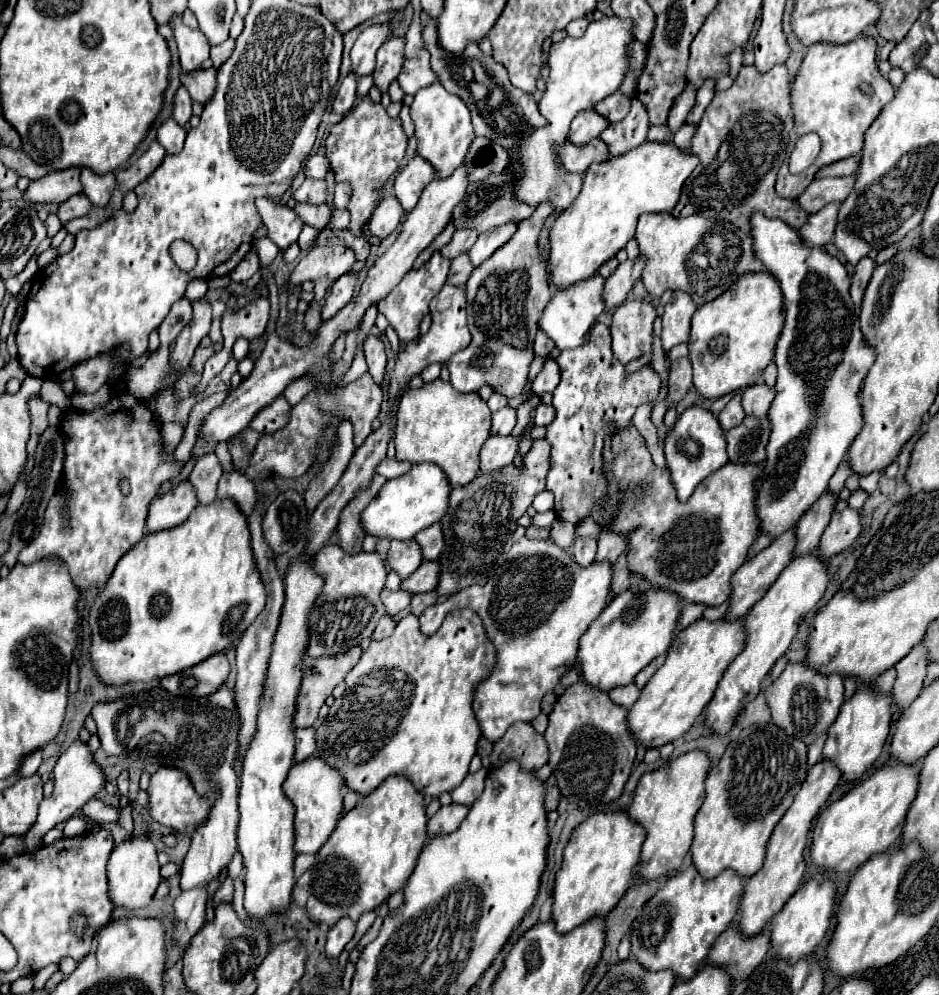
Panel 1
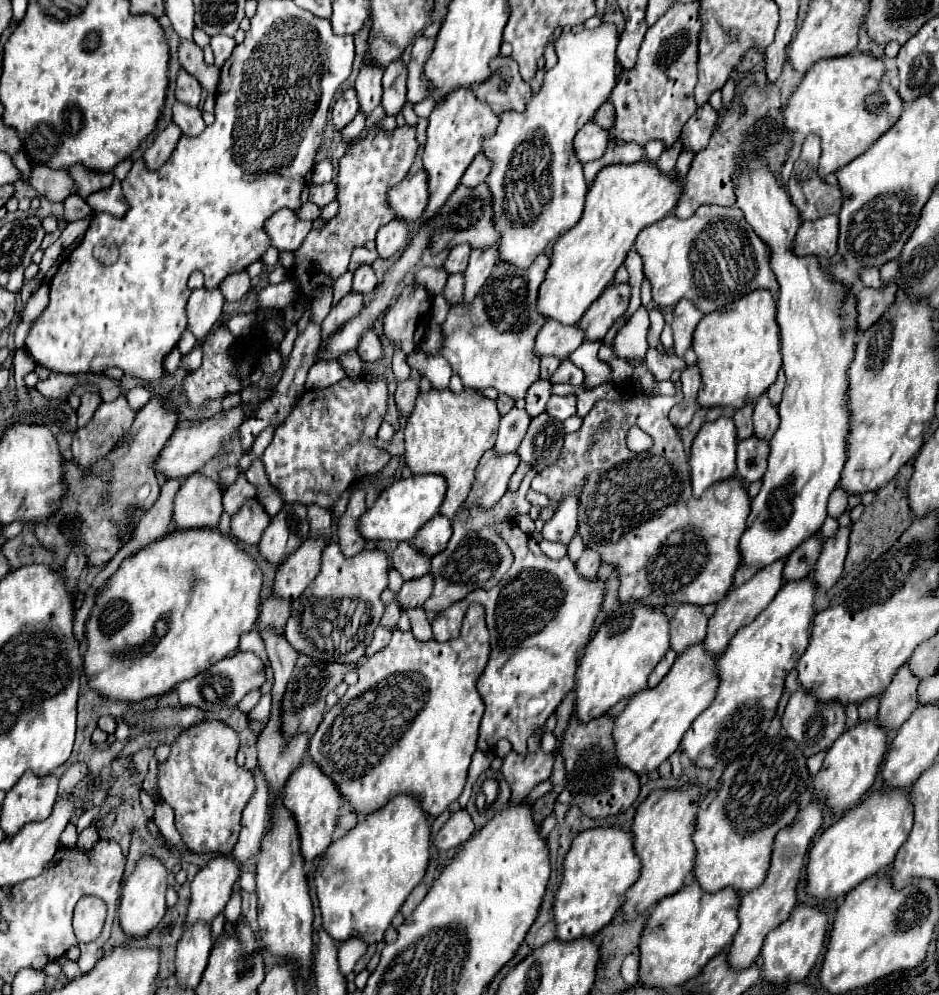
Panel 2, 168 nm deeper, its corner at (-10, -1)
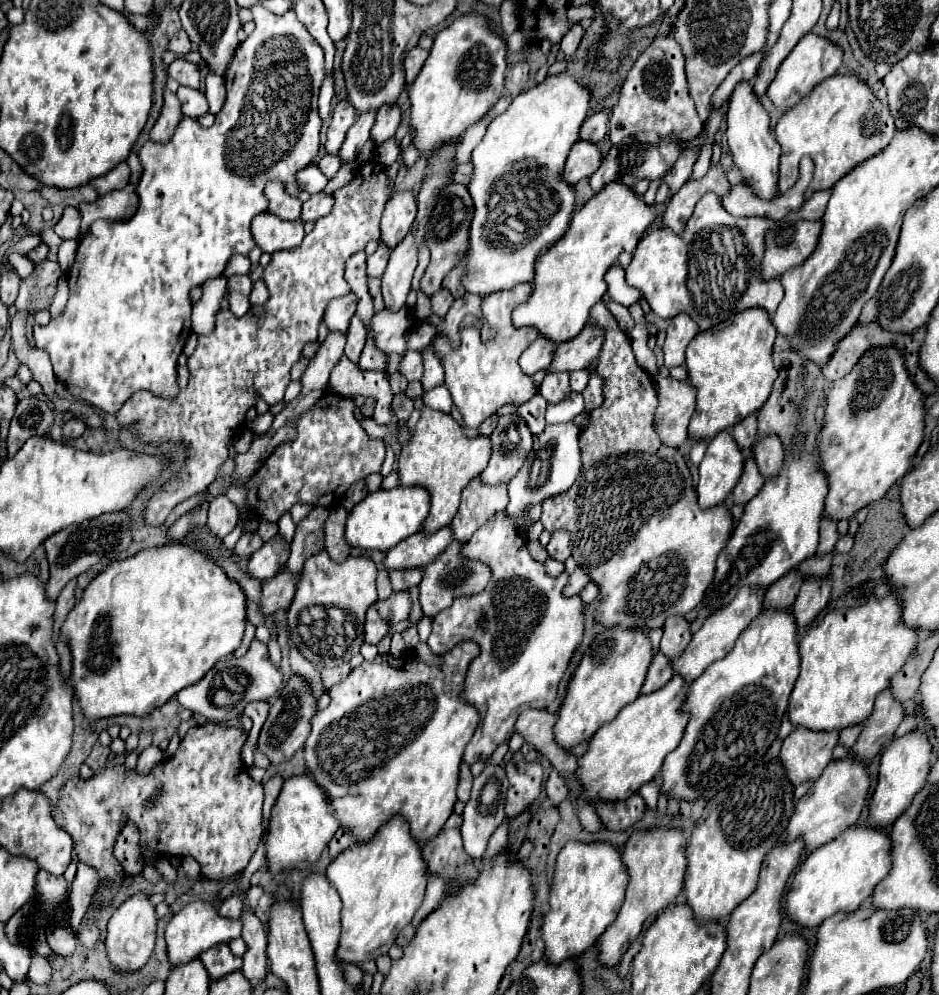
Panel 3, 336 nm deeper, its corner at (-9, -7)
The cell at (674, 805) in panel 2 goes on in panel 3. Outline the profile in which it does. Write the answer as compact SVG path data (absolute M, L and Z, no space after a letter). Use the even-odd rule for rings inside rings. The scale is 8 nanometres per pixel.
M651 827L633 831L629 841L623 849L623 863L629 871L629 885L625 893L625 903L617 915L617 919L607 927L607 931L599 939L601 947L601 963L611 967L617 965L623 957L623 953L629 949L629 945L635 941L635 937L641 933L641 927L645 921L655 917L661 909L665 909L669 903L675 901L679 891L683 889L683 877L687 869L687 839L681 829L673 827Z

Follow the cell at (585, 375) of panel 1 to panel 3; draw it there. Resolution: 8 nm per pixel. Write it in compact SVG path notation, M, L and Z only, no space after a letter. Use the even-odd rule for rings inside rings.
M557 529L551 535L549 545L545 547L549 557L557 559L557 561L565 561L571 555L571 545L569 545L569 531L567 529Z

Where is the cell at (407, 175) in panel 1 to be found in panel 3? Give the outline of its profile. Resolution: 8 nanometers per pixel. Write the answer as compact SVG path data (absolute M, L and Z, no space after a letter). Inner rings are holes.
M413 191L393 193L383 209L381 217L381 241L387 247L395 247L409 233L417 215L417 199Z

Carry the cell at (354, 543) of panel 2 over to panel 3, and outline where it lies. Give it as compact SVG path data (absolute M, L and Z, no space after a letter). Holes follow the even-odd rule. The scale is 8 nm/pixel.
M343 507L331 509L329 519L325 521L325 551L333 561L345 561L351 553L349 543L345 541L345 523L349 513Z

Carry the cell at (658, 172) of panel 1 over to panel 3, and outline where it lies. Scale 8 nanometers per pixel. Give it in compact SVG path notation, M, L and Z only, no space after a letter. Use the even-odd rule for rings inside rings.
M617 181L605 185L575 211L567 233L535 265L533 295L513 311L513 325L533 325L543 337L563 343L579 335L587 325L589 313L607 291L605 273L621 253L633 253L647 227L657 219L655 205L647 205L631 187Z

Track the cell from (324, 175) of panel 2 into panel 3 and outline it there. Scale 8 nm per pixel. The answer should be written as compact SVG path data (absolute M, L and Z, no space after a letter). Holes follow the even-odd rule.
M307 165L307 169L301 169L297 173L297 181L299 181L299 185L301 185L303 191L307 191L309 195L313 195L313 193L323 191L329 179L323 175L323 171L317 165Z

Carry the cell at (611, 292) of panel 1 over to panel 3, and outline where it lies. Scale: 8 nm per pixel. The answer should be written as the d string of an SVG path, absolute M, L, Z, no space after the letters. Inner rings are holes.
M587 323L577 337L557 345L553 365L549 369L551 371L583 369L585 365L589 365L591 361L595 361L599 357L603 341L605 341L605 335L603 335L601 327Z

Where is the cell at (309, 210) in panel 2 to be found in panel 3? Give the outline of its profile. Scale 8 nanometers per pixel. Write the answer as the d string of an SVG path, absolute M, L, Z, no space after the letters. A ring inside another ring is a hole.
M277 181L267 183L265 195L269 197L269 213L285 219L285 221L299 221L301 219L301 199L293 199L285 195L283 187Z

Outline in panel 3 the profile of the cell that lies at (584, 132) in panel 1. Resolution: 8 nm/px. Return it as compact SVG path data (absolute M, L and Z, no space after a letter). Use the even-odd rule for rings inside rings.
M577 141L567 157L563 177L567 183L575 185L577 181L591 177L599 169L599 165L601 165L599 147L591 141Z

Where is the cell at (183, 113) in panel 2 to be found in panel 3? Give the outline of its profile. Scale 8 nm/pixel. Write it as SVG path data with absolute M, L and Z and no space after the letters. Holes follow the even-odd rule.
M179 87L177 89L177 97L181 101L181 109L183 109L185 117L197 121L199 117L203 117L207 113L207 99L205 99L203 91Z

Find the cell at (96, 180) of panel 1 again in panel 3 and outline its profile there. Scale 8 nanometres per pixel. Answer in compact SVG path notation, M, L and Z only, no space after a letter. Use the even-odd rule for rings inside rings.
M127 185L125 189L107 193L107 195L99 197L93 203L79 205L79 211L81 211L81 217L83 217L81 219L81 237L79 239L85 237L91 223L97 221L97 219L127 221L137 211L137 205L139 205L139 197L135 193L135 185Z

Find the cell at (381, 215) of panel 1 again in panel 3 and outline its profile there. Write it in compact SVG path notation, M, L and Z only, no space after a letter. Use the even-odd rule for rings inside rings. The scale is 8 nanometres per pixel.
M379 241L379 247L377 251L367 259L367 275L371 277L381 277L385 267L387 267L387 261L389 261L389 255L391 255L391 249Z

